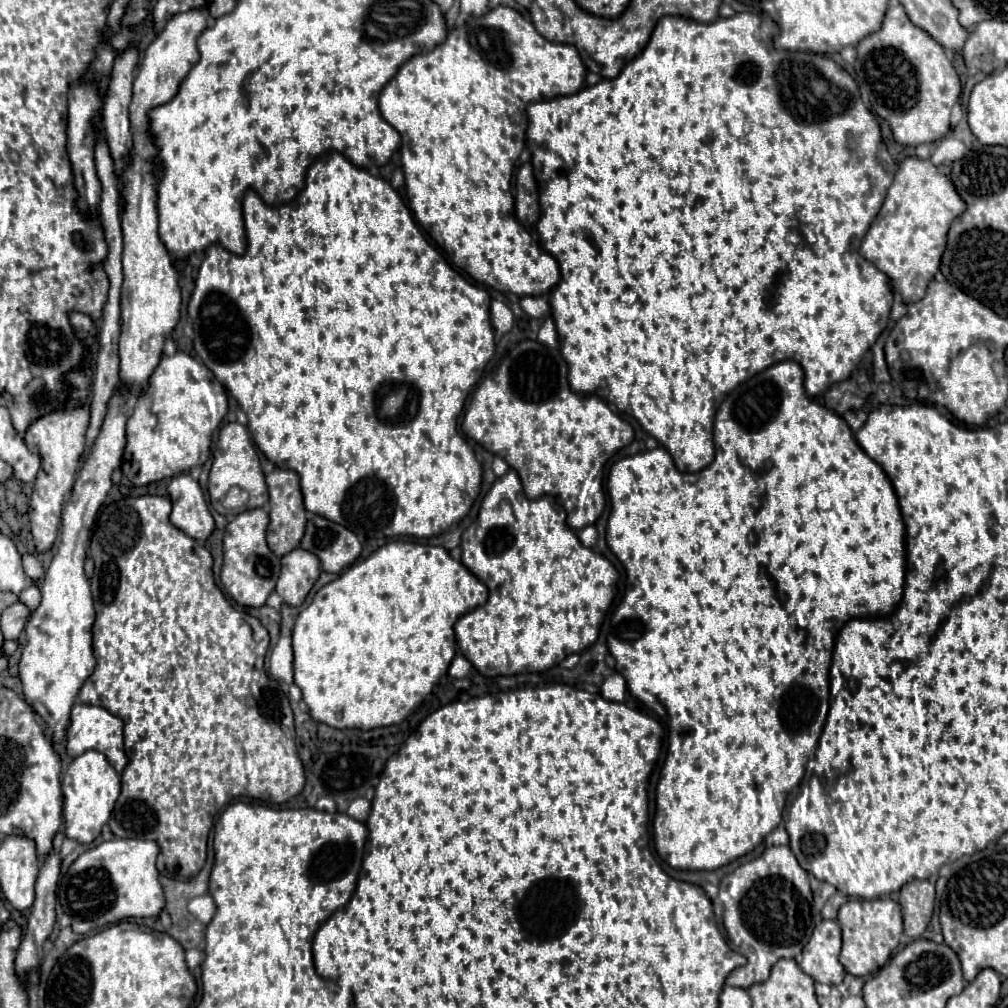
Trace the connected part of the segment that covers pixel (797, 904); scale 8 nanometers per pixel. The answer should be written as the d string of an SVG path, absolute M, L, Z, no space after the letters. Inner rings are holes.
M769 847L765 853L721 879L719 897L723 899L723 925L727 931L729 947L745 955L747 965L729 973L725 985L749 989L755 983L769 979L771 967L779 959L793 959L809 941L813 933L811 917L811 885L807 871L797 863L791 849Z

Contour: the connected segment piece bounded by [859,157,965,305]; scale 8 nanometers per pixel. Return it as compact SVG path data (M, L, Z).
M907 157L899 165L899 169L895 173L895 179L893 179L893 183L887 191L885 203L883 203L881 211L877 213L875 221L871 223L869 231L865 233L865 237L861 241L859 253L889 277L891 289L903 297L905 305L915 303L925 295L925 289L927 289L929 281L933 279L933 275L939 269L951 221L957 219L963 211L965 211L965 201L959 197L959 193L955 191L953 183L947 175L941 175L937 171L937 167L931 165L931 161L921 161L921 159L915 159L915 157Z

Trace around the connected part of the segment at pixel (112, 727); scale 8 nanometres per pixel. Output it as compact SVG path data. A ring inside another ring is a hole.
M77 703L71 711L71 725L67 729L67 755L75 759L87 749L97 749L99 753L105 753L105 757L109 757L109 763L113 765L113 769L117 769L117 773L121 773L127 765L127 755L123 747L123 721L111 715L107 709Z

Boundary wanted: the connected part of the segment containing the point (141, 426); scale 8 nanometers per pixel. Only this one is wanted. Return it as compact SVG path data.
M183 351L173 357L163 355L127 419L127 447L121 471L139 487L203 465L209 459L211 435L225 413L225 389L201 361Z

